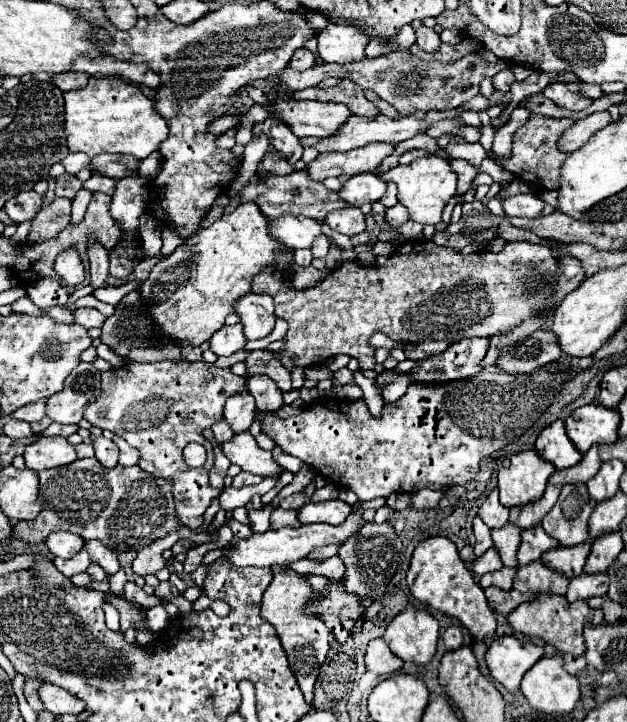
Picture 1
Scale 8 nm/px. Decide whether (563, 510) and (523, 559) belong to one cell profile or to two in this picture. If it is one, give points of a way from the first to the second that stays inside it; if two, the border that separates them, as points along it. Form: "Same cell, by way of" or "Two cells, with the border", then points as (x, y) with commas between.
Two cells, with the border (540, 525), (544, 528), (545, 534), (548, 534), (549, 536), (552, 536), (554, 539), (556, 539), (556, 541), (561, 546)

